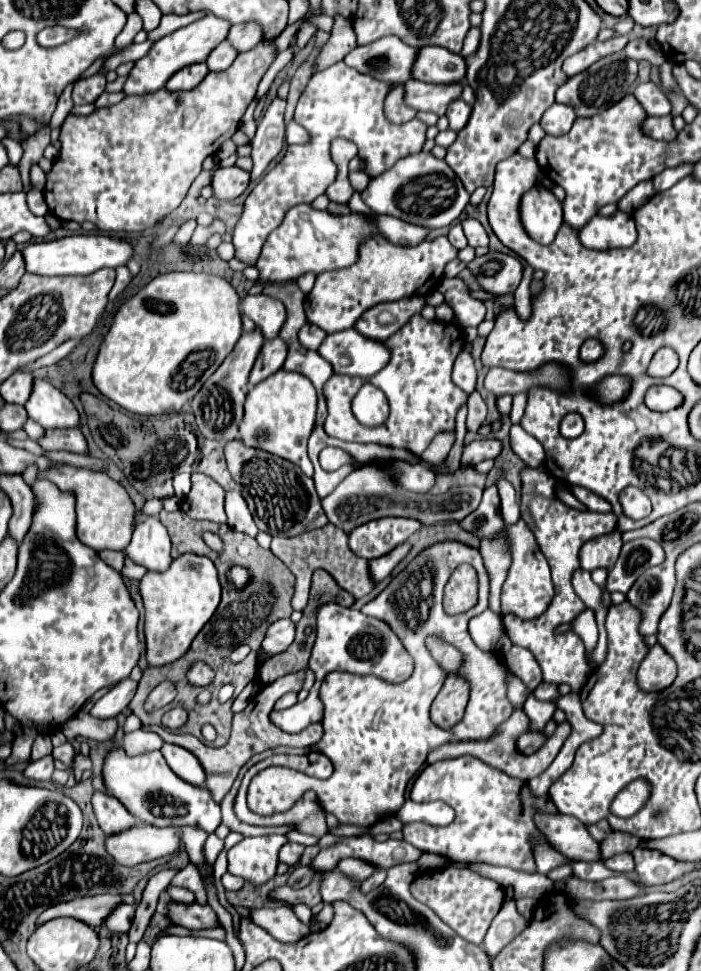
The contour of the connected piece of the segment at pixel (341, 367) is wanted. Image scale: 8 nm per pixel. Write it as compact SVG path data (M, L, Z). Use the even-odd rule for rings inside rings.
M355 329L327 335L319 353L333 365L335 373L361 379L379 373L391 359L391 351L383 341L367 339Z

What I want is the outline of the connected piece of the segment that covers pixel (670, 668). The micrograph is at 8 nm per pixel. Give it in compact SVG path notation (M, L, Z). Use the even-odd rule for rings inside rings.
M655 643L639 667L637 682L639 687L643 687L643 691L661 692L661 689L665 689L673 683L676 675L675 661L659 643Z

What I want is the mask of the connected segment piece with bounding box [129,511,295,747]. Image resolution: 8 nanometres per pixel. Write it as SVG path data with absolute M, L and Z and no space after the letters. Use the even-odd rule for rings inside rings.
M161 511L161 513L159 513L159 521L161 521L161 523L167 527L167 531L169 531L169 537L171 537L171 543L173 543L173 551L171 551L173 559L179 557L179 555L183 555L183 553L195 553L195 555L205 555L205 557L209 557L209 559L215 563L215 567L217 567L217 571L219 571L221 587L223 587L223 599L221 599L221 605L217 607L215 615L213 615L213 617L209 619L209 623L201 629L201 633L195 637L191 649L189 649L177 663L169 663L169 665L165 665L165 667L147 667L147 669L143 671L143 677L141 677L141 681L139 681L139 687L137 687L137 695L133 697L129 709L143 721L143 725L161 725L161 717L163 717L165 711L169 711L169 709L173 709L173 707L183 707L183 709L189 713L189 719L187 719L187 723L185 723L181 729L177 729L177 731L179 731L179 733L181 733L181 731L191 733L191 735L195 735L195 737L199 737L199 739L203 741L203 737L201 737L201 727L203 727L205 723L211 723L211 725L217 729L217 739L215 739L213 743L207 743L207 745L211 745L211 747L221 747L221 745L225 745L225 743L229 741L229 729L231 729L231 717L233 717L233 713L231 713L231 701L219 703L217 693L219 693L219 689L221 689L223 685L231 683L231 685L235 687L235 693L239 695L239 693L243 691L245 685L249 685L251 681L255 681L255 677L257 677L257 655L255 655L255 651L257 651L257 647L261 647L261 641L263 641L263 637L265 637L265 633L267 633L267 627L269 627L271 623L275 623L277 619L291 617L291 613L293 613L293 609L291 609L291 597L293 597L293 593L295 593L295 575L293 575L293 573L281 563L281 559L275 557L269 549L261 549L253 537L249 537L249 535L245 535L245 533L233 531L229 525L217 525L217 523L209 523L209 521L195 521L195 519L189 519L189 515L185 515L183 511L175 511L175 513ZM205 529L217 533L217 535L223 539L223 543L225 543L223 553L215 553L215 551L211 551L211 549L203 543L201 533L203 533ZM233 565L241 565L241 567L245 567L245 569L251 571L251 581L249 581L245 587L241 587L241 589L237 589L237 587L233 587L233 583L229 583L227 573L229 573L229 569L231 569ZM241 643L247 643L247 645L251 647L251 653L249 653L241 663L233 665L233 663L229 661L229 655L231 655L231 651L233 651L235 647L239 647ZM195 661L203 661L203 663L207 663L207 665L215 671L213 683L207 685L207 689L213 693L213 699L211 699L207 705L201 705L201 703L197 701L197 695L201 693L201 687L195 687L195 685L191 685L191 683L187 681L187 671L189 671L189 667L191 667ZM165 679L171 681L171 683L175 685L177 697L175 697L173 703L169 703L167 707L163 707L163 709L159 709L159 711L153 711L153 713L147 713L147 711L143 709L143 703L145 703L147 695L149 695L161 681L165 681Z

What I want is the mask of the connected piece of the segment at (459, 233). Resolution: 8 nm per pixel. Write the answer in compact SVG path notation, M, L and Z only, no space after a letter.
M457 223L457 225L453 225L451 229L449 229L449 241L451 241L451 245L453 247L457 247L457 249L463 249L463 247L467 247L467 239L465 239L465 235L463 235L463 229L461 229L461 225Z

